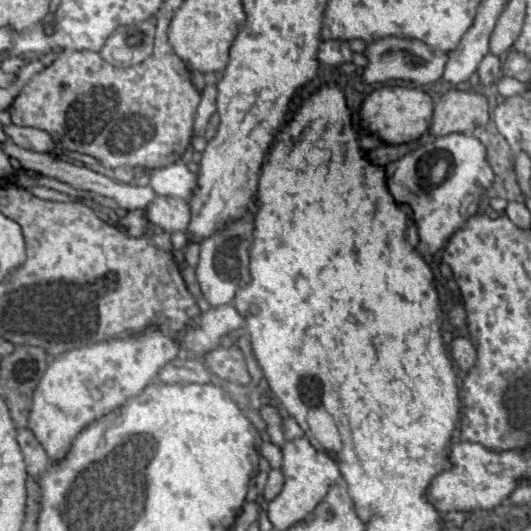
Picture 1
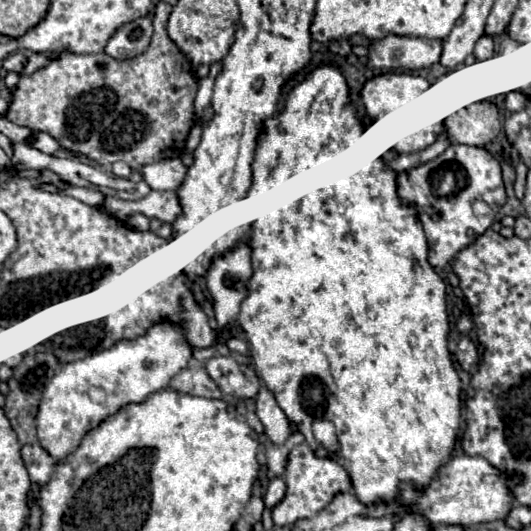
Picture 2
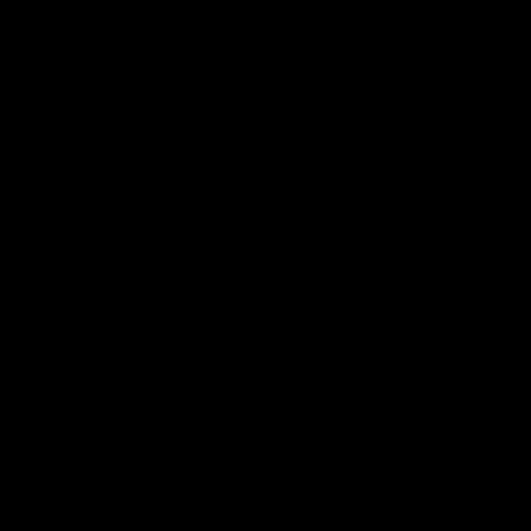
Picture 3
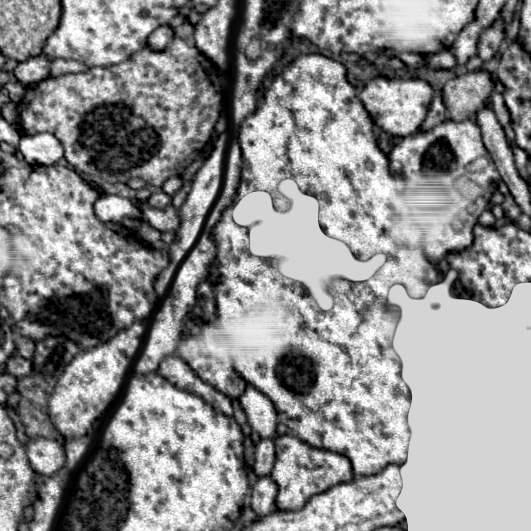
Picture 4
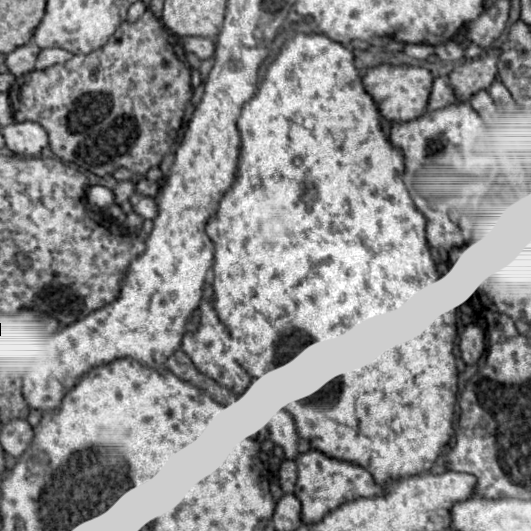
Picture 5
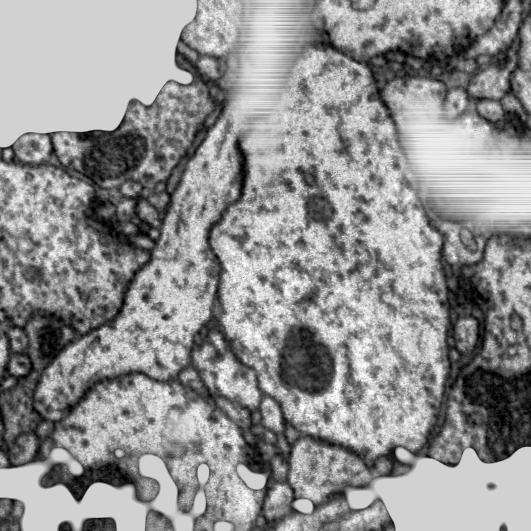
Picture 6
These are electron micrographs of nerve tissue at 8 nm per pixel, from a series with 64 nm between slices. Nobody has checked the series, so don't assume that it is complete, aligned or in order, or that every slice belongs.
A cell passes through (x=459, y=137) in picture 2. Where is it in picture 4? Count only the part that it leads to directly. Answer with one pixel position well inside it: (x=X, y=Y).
(x=464, y=95)

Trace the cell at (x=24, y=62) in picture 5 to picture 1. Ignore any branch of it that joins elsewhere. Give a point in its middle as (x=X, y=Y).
(x=12, y=65)

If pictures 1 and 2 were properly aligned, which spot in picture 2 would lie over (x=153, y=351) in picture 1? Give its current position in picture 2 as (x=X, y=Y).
(x=159, y=363)

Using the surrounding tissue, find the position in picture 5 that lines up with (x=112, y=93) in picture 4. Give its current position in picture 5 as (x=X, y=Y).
(x=92, y=79)

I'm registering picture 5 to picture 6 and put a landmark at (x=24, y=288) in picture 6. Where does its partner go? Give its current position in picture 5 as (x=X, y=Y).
(x=15, y=275)

